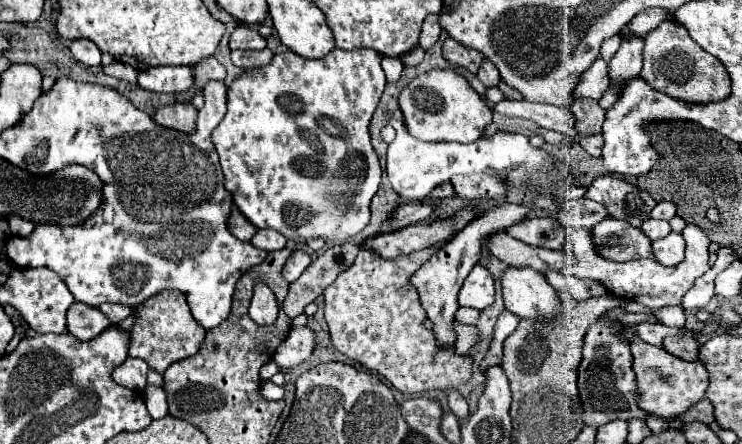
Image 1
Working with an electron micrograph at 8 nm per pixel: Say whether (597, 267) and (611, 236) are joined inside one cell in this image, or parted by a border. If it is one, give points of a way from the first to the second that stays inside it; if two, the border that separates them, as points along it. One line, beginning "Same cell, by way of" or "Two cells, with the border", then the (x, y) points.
Two cells, with the border (591, 228), (591, 240), (593, 241), (596, 253), (598, 253), (600, 257), (603, 257), (608, 261), (625, 263), (628, 261), (643, 258), (653, 258)

